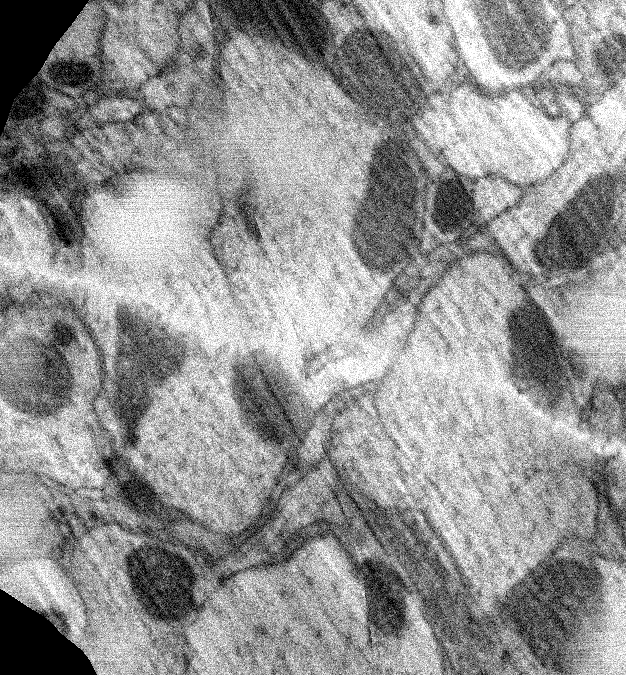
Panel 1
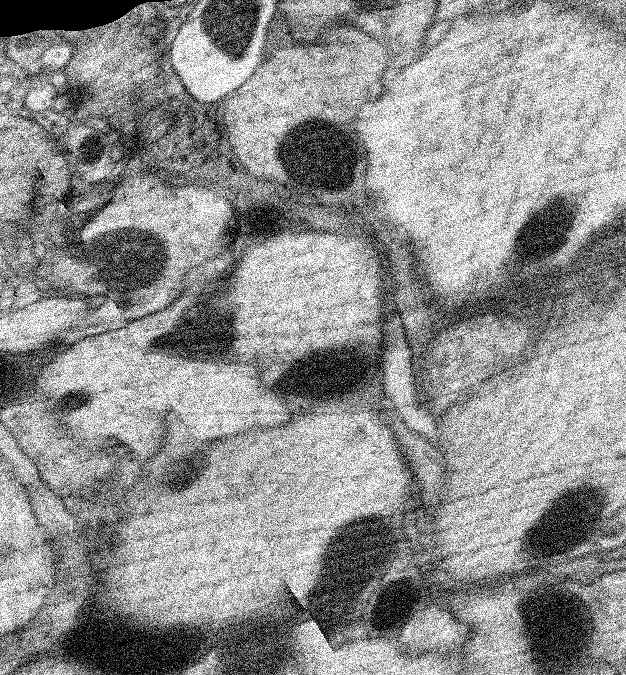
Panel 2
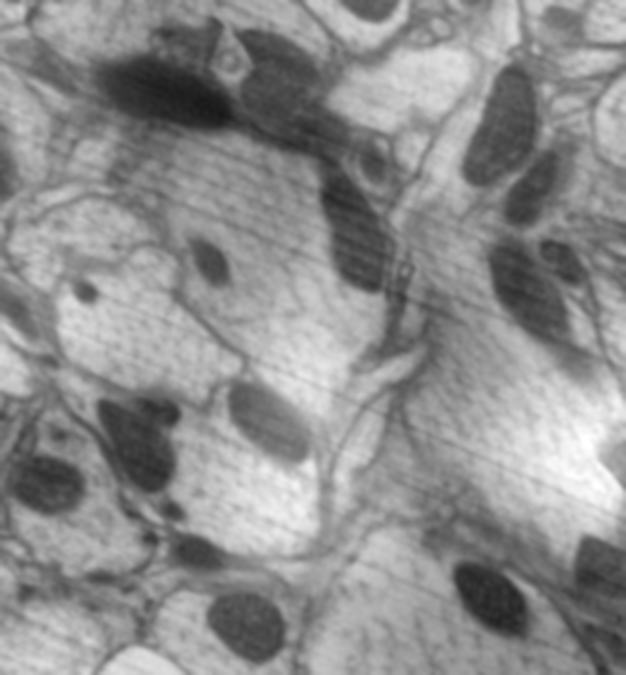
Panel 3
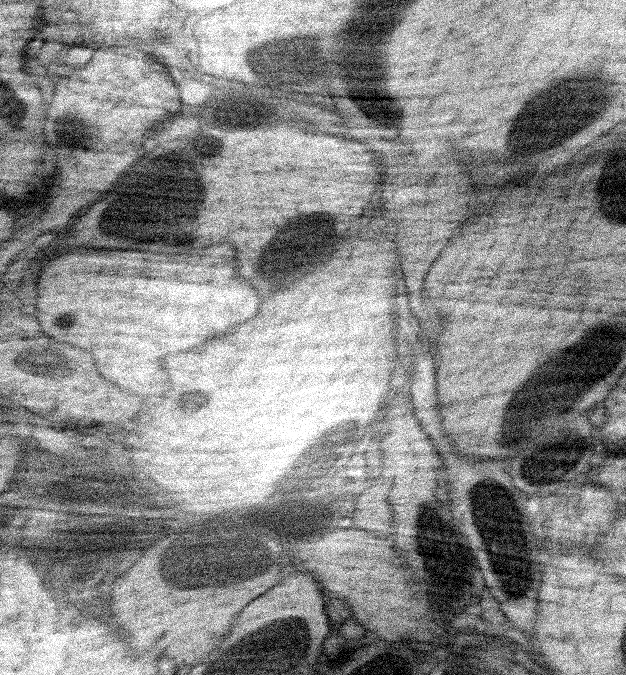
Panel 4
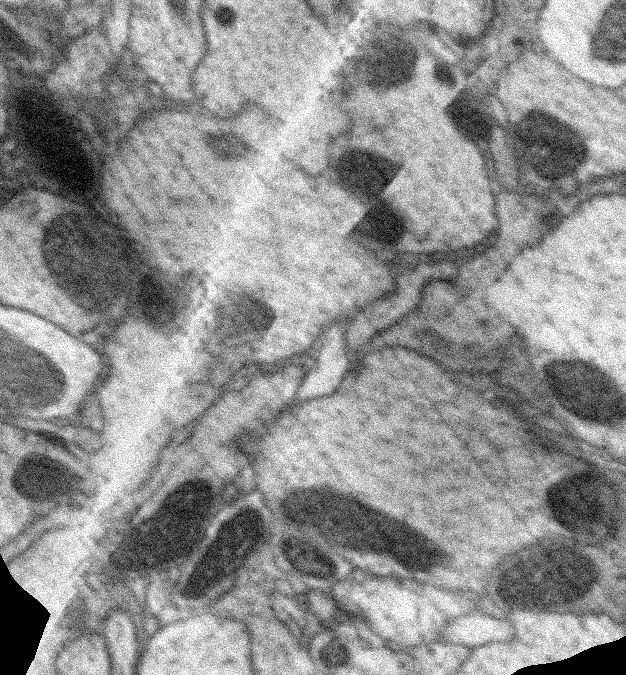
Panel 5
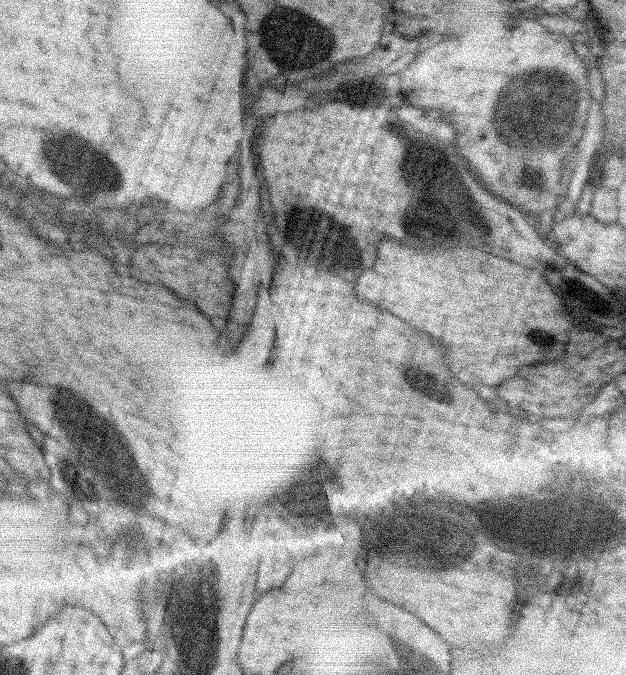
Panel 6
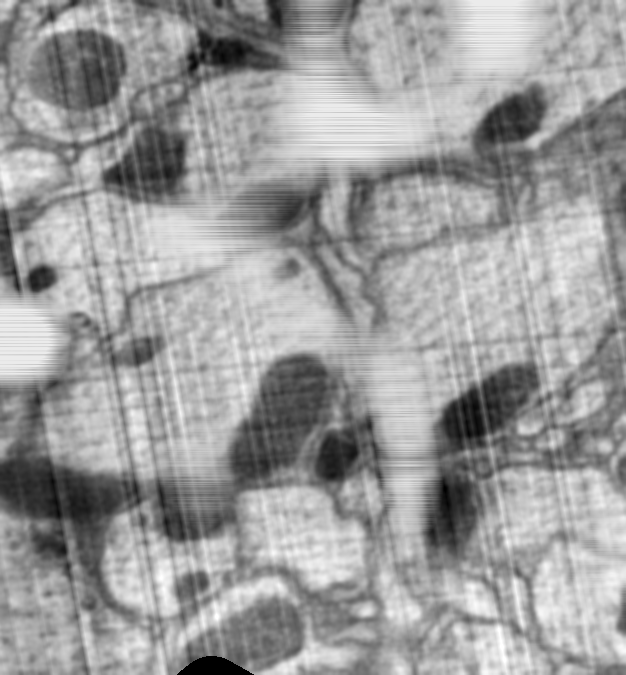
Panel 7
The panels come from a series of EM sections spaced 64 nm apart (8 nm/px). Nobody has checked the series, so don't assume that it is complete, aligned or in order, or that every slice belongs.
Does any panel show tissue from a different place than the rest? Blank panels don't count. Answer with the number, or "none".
none

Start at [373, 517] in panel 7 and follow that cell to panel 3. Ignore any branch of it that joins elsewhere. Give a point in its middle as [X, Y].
[408, 146]

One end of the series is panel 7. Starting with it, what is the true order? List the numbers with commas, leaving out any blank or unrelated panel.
7, 2, 1, 6, 3, 5, 4

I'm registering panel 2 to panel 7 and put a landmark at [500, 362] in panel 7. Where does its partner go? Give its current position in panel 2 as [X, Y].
[560, 489]

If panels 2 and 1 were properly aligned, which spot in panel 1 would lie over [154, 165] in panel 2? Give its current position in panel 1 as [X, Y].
[13, 479]

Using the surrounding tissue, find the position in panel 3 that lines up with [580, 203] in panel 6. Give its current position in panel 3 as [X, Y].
[15, 407]

